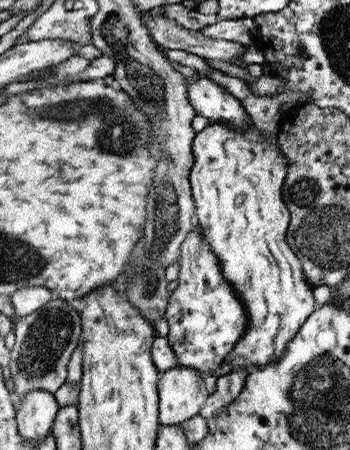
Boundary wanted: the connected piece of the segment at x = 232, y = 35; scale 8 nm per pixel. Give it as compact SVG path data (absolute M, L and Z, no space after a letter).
M226 19L220 20L213 26L205 26L200 30L205 37L239 42L243 46L249 46L255 41L257 23L253 19Z

